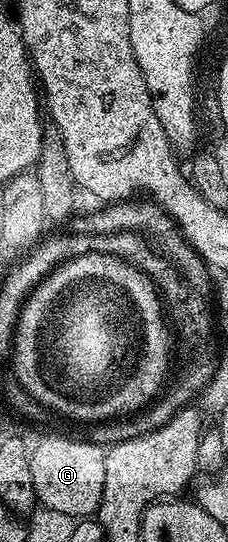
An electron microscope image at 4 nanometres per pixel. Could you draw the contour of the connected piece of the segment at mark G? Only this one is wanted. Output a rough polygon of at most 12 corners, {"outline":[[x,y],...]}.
{"outline":[[85,439],[31,446],[41,506],[77,519],[99,510],[105,450]]}

